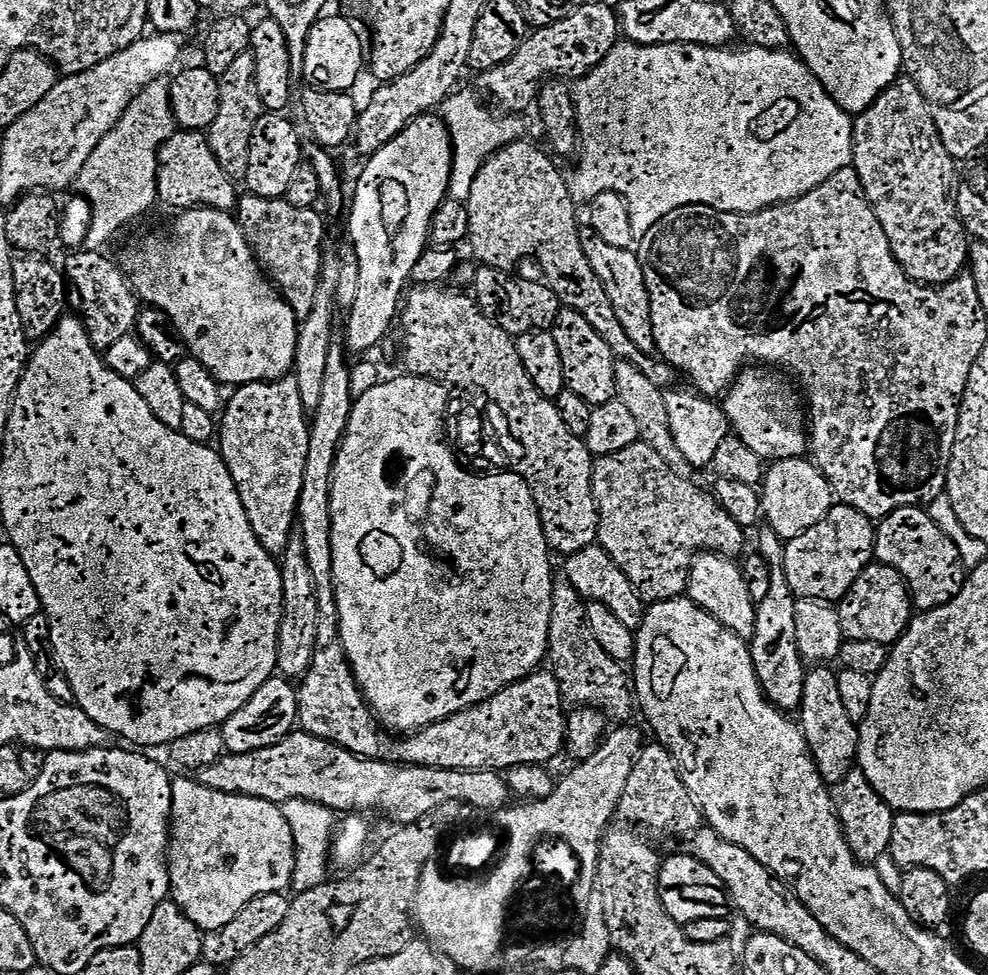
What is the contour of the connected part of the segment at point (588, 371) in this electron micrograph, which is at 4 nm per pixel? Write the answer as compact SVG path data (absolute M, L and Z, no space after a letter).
M561 307L558 318L553 322L550 331L558 346L558 354L562 356L565 389L578 394L578 398L594 406L615 400L614 366L617 357L612 356L613 345L602 342L602 334L598 334L598 330L594 330L594 326L590 326L590 322L582 318L582 314L565 307Z

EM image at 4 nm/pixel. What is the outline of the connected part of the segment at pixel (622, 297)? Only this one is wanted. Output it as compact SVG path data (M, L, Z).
M585 227L580 233L582 250L586 254L586 262L594 266L594 274L606 286L606 295L610 298L610 306L614 306L614 314L618 314L618 322L622 322L622 330L626 330L626 338L631 347L640 352L656 352L654 330L652 329L652 315L650 314L650 300L646 290L646 282L642 274L639 255L632 248L610 246L610 242L602 242L598 234L591 227Z

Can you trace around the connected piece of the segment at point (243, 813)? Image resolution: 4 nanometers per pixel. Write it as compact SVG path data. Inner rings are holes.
M196 778L173 779L172 819L168 833L168 887L172 901L184 911L186 918L190 918L190 922L194 922L200 927L201 933L213 932L222 926L226 926L226 922L234 922L238 910L242 910L242 906L246 906L254 898L258 898L262 894L284 892L292 884L295 861L294 840L290 834L290 826L287 825L286 818L282 818L282 810L279 804L271 804L268 800L254 798L253 796L235 796L218 790L210 790L210 786L200 783L199 779Z

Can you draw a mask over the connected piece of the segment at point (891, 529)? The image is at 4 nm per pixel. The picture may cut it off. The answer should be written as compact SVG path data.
M923 507L896 508L875 525L874 556L879 563L902 574L916 610L931 610L948 604L960 593L966 579L960 573L960 548L923 512Z

